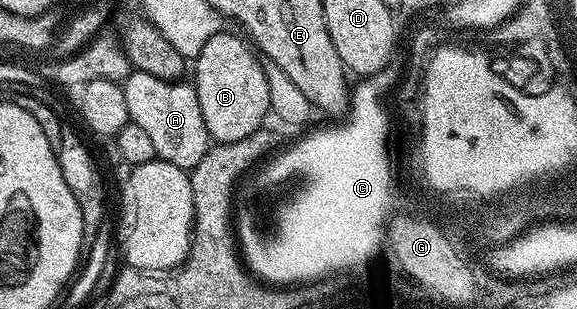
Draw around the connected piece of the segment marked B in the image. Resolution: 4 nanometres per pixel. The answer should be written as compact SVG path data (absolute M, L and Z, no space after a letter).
M223 29L208 37L192 63L192 82L200 101L200 113L204 113L204 125L214 143L231 143L248 137L248 133L259 130L265 124L262 122L266 115L271 114L263 60L241 34L229 35L228 31Z

